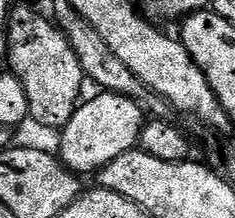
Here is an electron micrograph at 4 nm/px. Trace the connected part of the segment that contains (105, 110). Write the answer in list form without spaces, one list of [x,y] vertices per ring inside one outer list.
[[[99,92],[90,101],[85,100],[76,108],[74,117],[70,119],[66,126],[61,130],[59,158],[65,167],[70,171],[85,173],[84,171],[99,172],[101,167],[120,157],[122,153],[135,150],[139,144],[141,131],[146,122],[146,113],[140,104],[122,94],[110,94]]]

